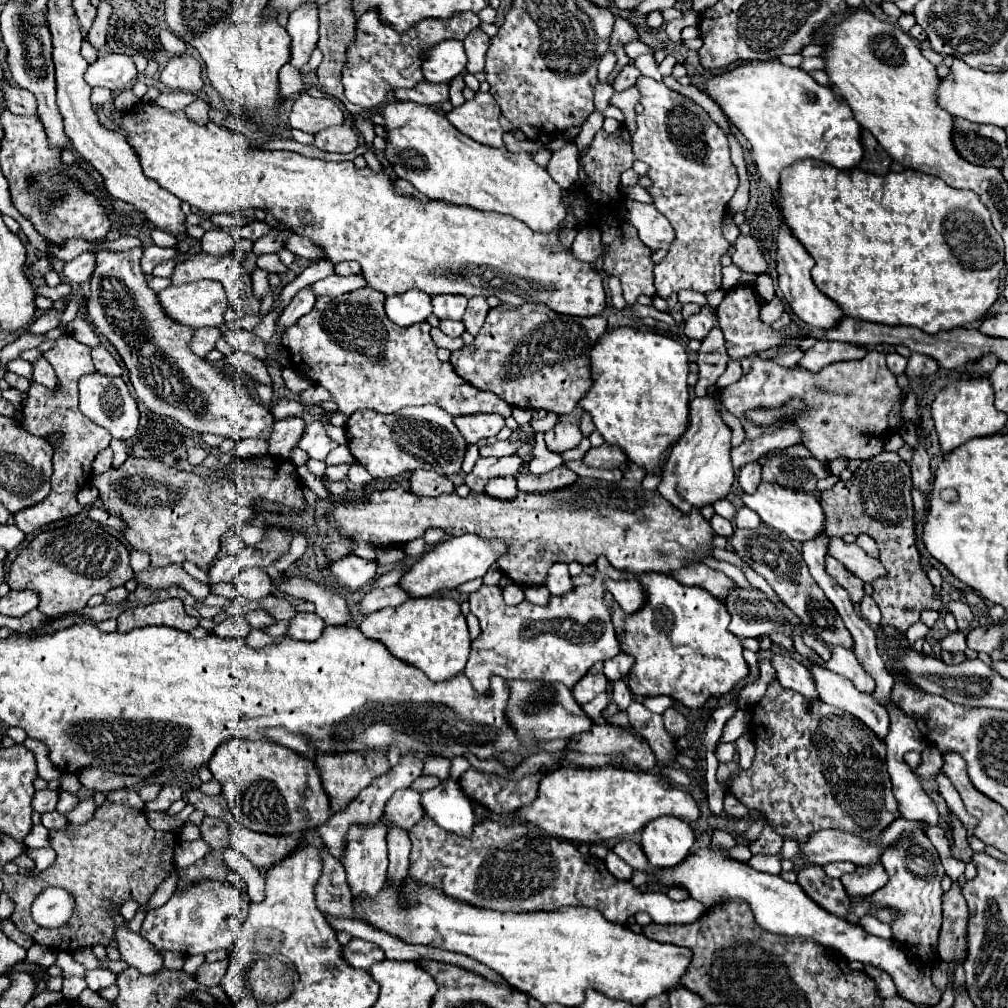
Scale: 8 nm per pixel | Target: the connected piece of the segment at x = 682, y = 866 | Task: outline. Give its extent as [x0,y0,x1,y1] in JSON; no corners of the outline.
[632,847,942,1005]

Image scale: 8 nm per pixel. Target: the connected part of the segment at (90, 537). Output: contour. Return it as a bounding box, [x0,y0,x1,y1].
[8,523,134,617]

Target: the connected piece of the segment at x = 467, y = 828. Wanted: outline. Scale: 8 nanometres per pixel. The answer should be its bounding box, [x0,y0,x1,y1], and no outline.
[420,779,478,837]

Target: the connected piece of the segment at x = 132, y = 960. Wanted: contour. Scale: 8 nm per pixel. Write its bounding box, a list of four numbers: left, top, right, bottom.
[114,911,164,975]

